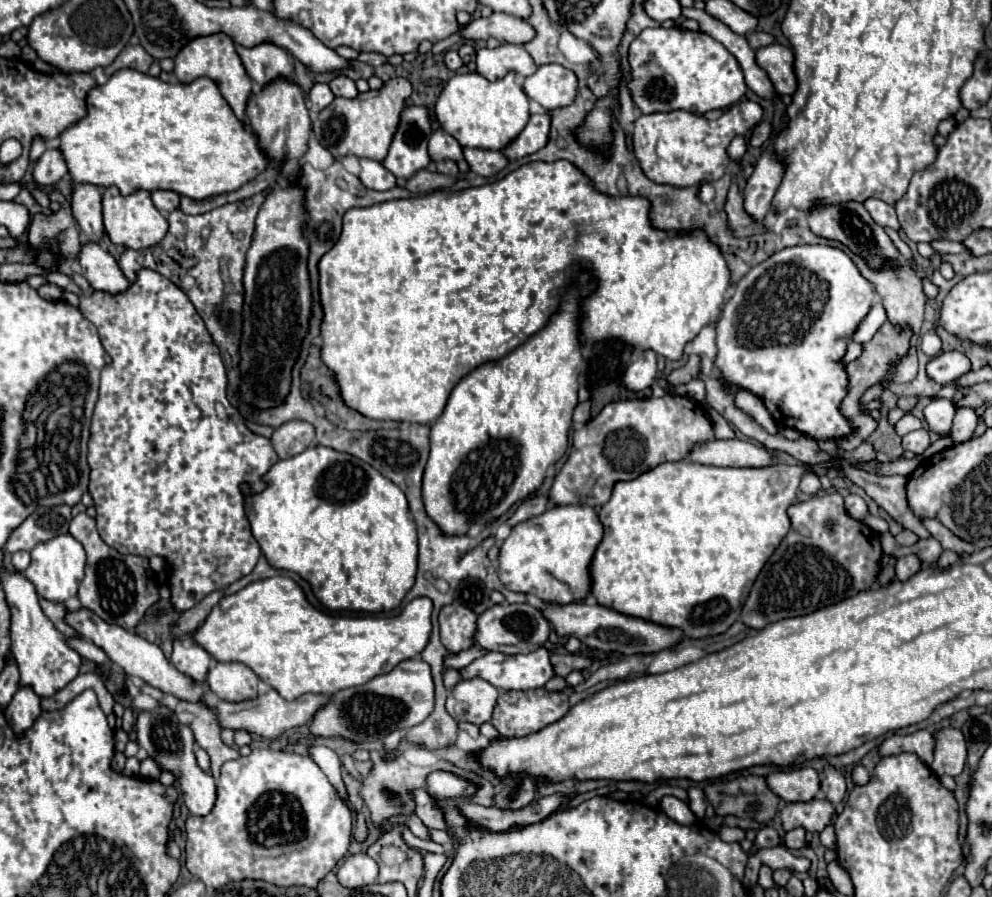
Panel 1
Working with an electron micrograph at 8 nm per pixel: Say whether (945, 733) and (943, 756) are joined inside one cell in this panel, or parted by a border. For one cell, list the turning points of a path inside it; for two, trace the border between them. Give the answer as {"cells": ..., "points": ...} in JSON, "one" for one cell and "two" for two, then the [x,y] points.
{"cells":"one","points":[[947,745]]}

